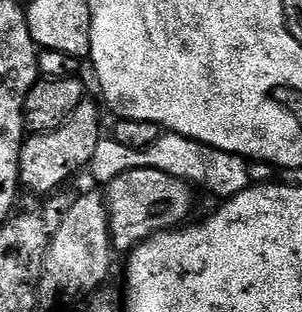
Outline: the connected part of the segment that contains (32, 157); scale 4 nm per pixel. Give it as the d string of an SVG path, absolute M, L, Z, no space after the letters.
M84 99L72 115L60 127L50 133L35 133L27 136L22 143L20 163L18 164L18 179L23 190L31 189L34 193L50 195L61 190L69 177L89 166L92 155L95 154L97 144L104 138L102 121L98 118L97 100Z

